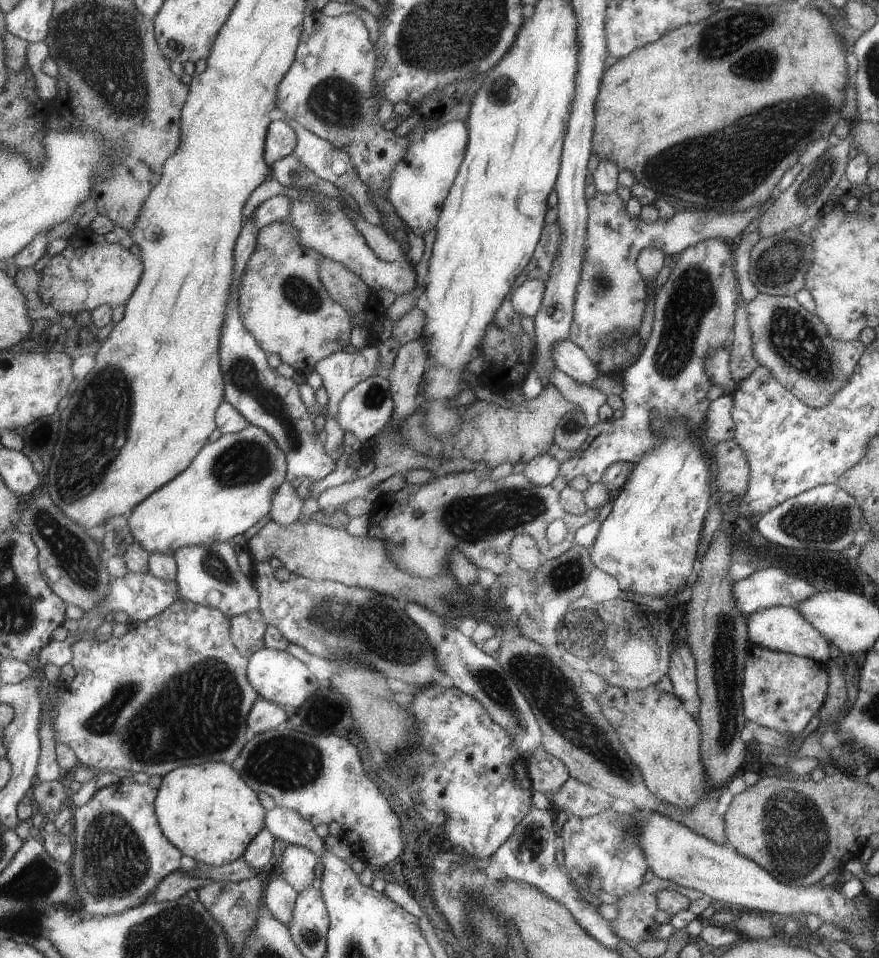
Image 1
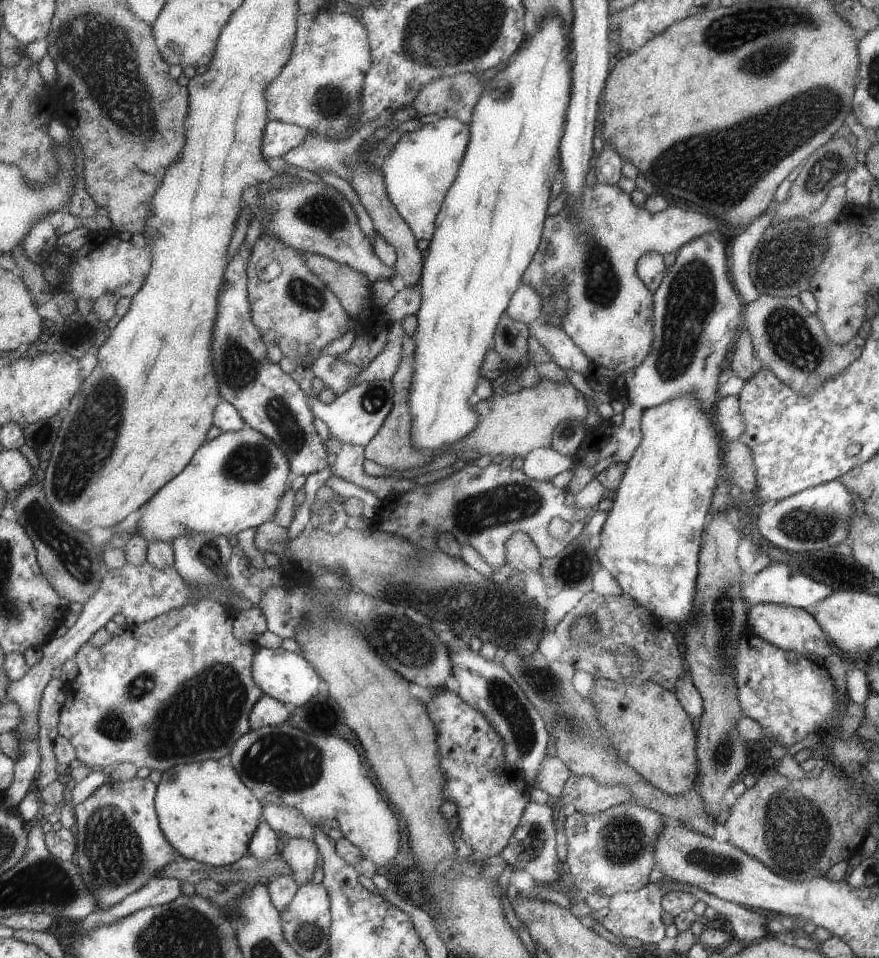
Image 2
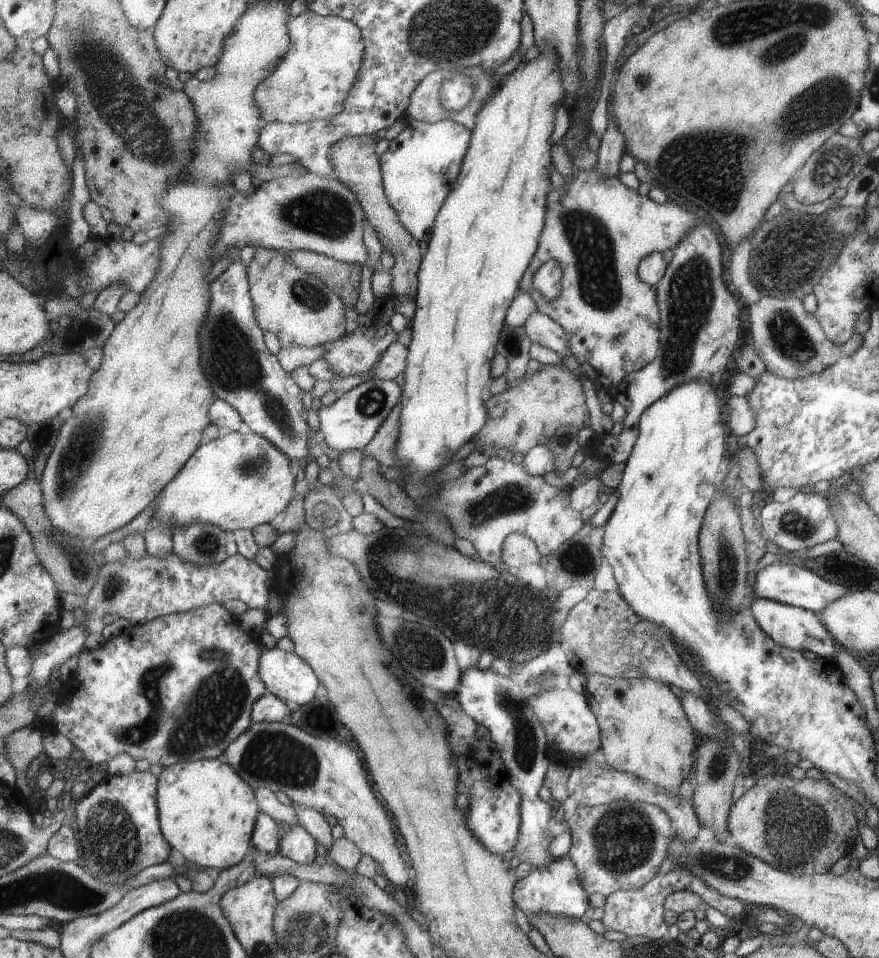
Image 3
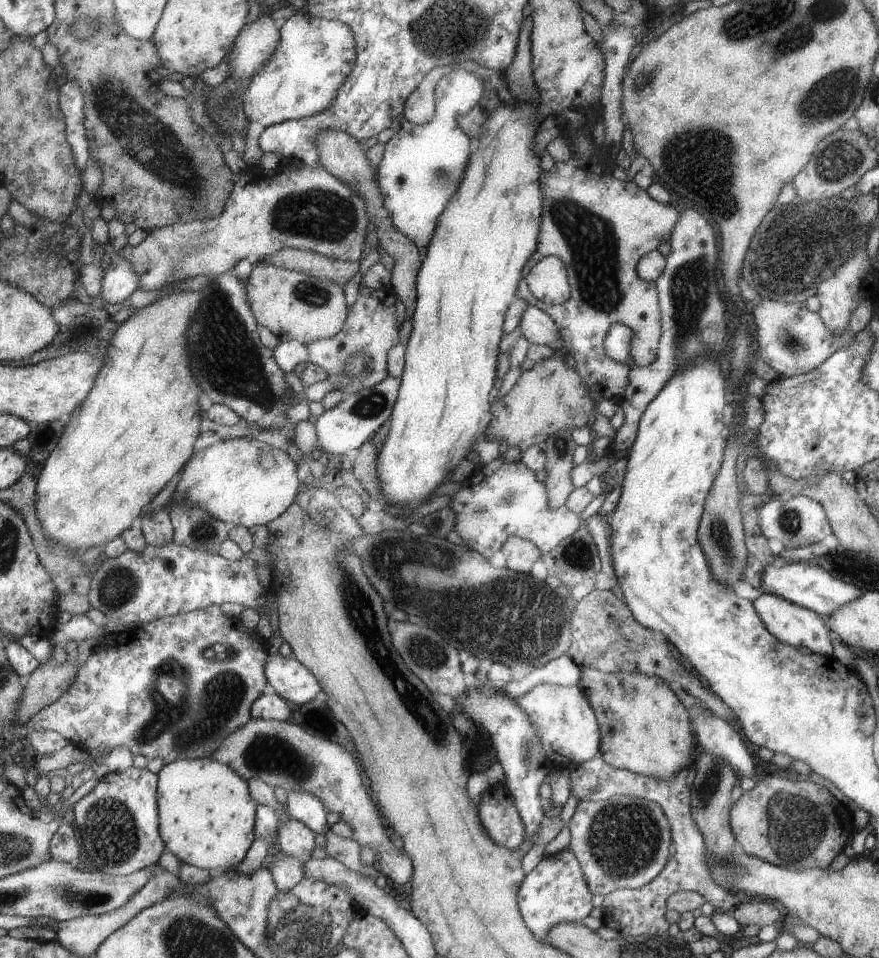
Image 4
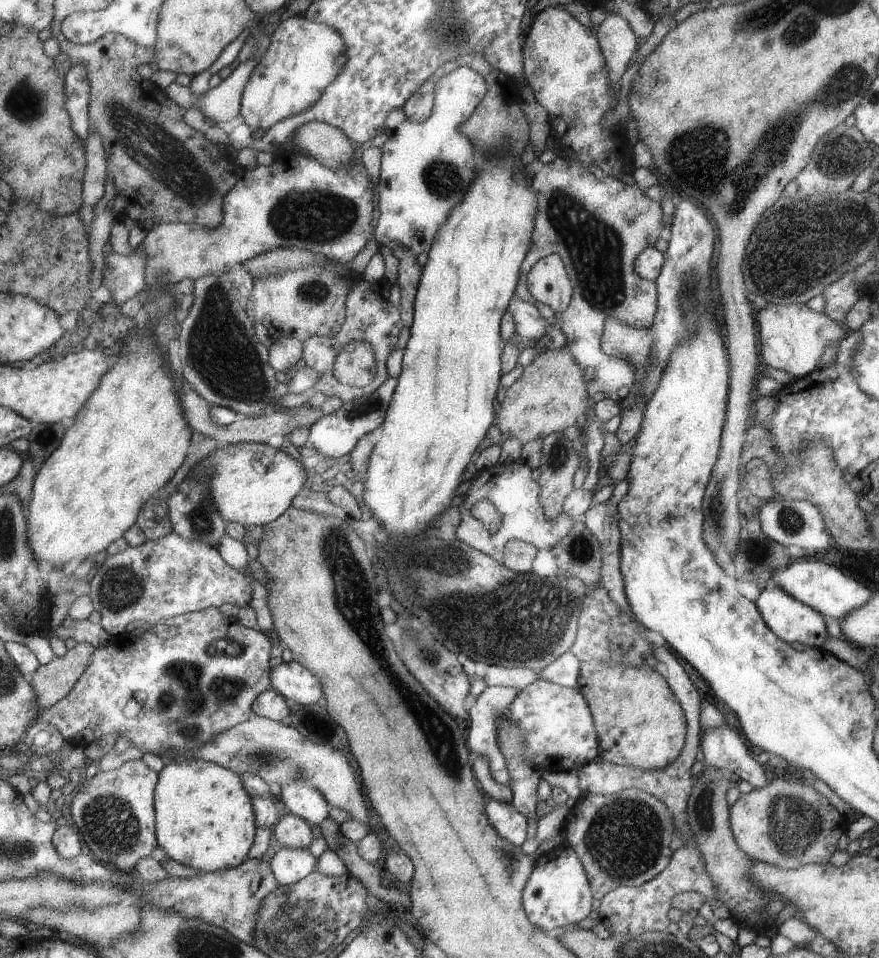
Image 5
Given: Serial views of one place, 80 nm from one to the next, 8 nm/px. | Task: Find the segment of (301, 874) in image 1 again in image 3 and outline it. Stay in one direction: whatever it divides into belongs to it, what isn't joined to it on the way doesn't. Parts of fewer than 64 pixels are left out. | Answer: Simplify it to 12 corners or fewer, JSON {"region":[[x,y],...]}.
{"region":[[305,826],[286,828],[279,853],[298,864],[317,860]]}

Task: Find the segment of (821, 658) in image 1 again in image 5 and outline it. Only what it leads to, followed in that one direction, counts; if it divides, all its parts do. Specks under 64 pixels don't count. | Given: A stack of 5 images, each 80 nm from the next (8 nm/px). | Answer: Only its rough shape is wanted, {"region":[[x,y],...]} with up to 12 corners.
{"region":[[783,588],[754,602],[769,630],[789,644],[820,648],[823,615]]}

